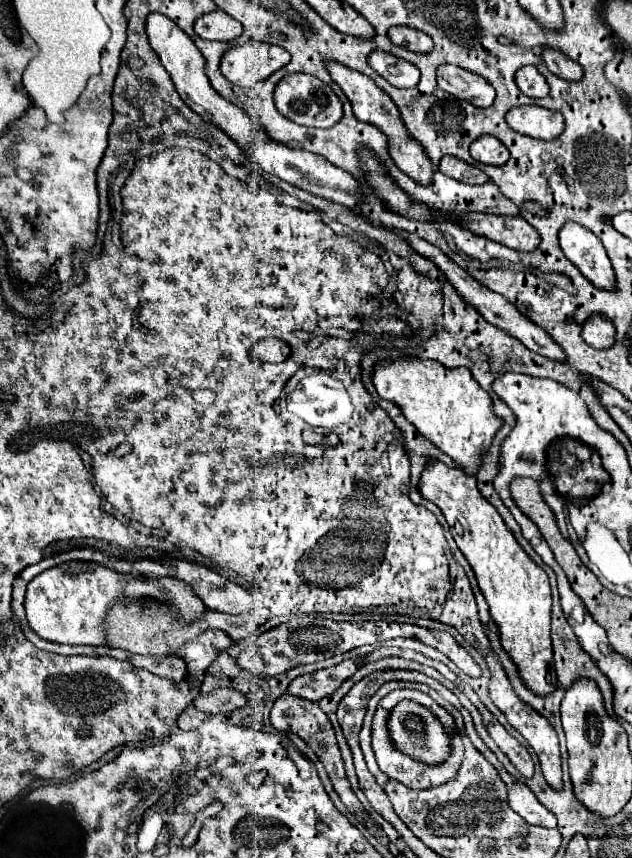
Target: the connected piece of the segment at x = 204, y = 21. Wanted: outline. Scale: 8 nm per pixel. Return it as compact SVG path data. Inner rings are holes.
M214 10L200 16L194 22L194 30L204 40L220 40L220 42L230 42L244 32L242 24L222 10Z

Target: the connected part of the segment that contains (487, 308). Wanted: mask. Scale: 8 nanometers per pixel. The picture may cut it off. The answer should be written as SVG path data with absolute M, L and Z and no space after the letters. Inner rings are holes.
M394 230L394 232L400 234L400 236L404 236L404 238L408 238L408 242L410 242L412 246L416 246L416 252L420 252L420 254L426 256L426 258L430 258L430 260L444 272L444 276L448 278L448 282L450 282L456 290L460 290L460 294L464 296L464 300L466 300L468 304L476 306L476 310L478 310L490 324L494 324L496 328L504 330L504 332L510 334L512 338L518 338L528 350L532 350L532 352L536 352L536 354L540 354L540 356L546 356L546 358L550 358L550 360L562 360L562 362L566 360L566 354L564 354L562 346L558 346L558 344L554 342L554 338L548 336L548 332L546 332L544 328L540 328L540 326L536 326L534 322L530 322L530 320L528 320L524 314L520 314L518 308L516 308L512 302L508 302L504 296L488 290L486 286L482 286L480 282L476 282L474 278L470 278L464 270L460 270L460 266L452 264L452 260L448 260L448 258L442 254L440 248L432 246L430 242L424 242L424 240L418 238L416 234L408 234L408 232L404 232L404 230Z

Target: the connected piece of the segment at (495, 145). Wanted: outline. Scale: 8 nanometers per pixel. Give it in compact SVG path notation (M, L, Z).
M480 136L470 144L470 154L474 160L490 166L502 166L508 162L508 148L494 136Z

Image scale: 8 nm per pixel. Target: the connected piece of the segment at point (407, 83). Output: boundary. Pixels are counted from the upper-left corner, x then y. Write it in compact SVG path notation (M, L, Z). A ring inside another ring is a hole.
M382 50L372 52L368 56L368 64L396 88L414 88L418 84L420 70L414 64L400 60L388 52Z

